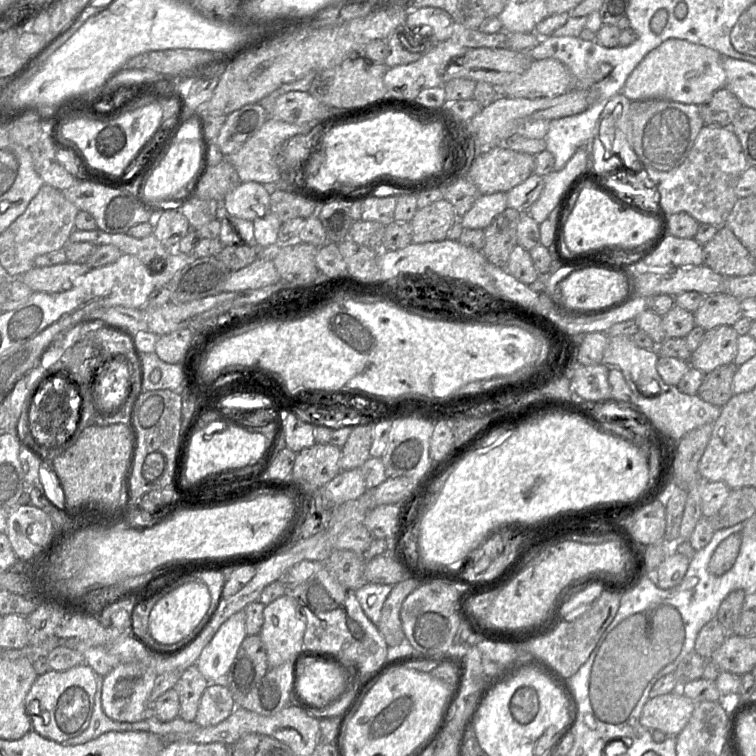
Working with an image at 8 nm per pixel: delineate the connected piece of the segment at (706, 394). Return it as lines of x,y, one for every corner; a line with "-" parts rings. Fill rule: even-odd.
729,363
706,374
697,395
707,403
723,407
733,395
732,382
737,367

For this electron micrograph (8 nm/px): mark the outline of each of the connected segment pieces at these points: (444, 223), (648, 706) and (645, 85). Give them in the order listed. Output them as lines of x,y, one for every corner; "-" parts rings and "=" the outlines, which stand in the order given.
442,198
418,209
411,220
412,243
436,242
446,239
451,226
458,221
453,205
=
678,689
668,694
650,697
643,706
640,721
650,731
660,730
669,737
676,737
689,722
694,708
695,702
683,695
=
668,39
651,51
628,77
621,93
630,101
669,100
701,105
726,86
723,56
717,51
682,39

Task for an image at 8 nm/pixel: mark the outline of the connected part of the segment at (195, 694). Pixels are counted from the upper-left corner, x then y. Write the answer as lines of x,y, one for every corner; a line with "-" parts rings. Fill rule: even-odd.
196,665
190,666
183,672
173,687
179,696
180,718
187,722
195,720
200,698
209,683

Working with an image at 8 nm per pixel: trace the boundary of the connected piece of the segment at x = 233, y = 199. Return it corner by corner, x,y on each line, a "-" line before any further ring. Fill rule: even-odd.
241,182
223,202
229,215
253,221
270,212
270,187
257,182

